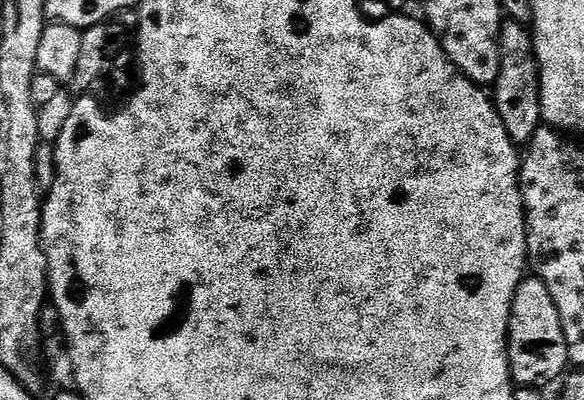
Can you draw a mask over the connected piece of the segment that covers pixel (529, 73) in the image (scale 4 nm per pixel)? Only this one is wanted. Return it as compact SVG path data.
M505 19L500 30L500 69L494 85L497 114L506 126L513 144L526 146L542 127L540 114L540 68L536 65L536 44L531 31L512 19Z

